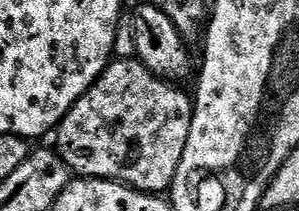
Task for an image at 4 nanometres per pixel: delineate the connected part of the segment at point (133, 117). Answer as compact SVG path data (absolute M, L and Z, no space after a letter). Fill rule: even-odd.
M129 59L130 61L118 60L111 60L110 64L106 66L106 70L94 82L94 86L71 107L68 115L64 115L64 119L58 124L56 130L56 138L58 137L56 152L64 159L64 163L70 168L71 174L75 178L108 179L109 181L119 181L125 185L131 185L133 189L139 189L145 193L165 194L170 186L174 184L176 167L180 167L180 159L184 159L184 147L188 143L188 131L192 127L192 115L194 114L194 103L191 94L189 92L187 94L181 93L178 90L181 88L177 84L163 81L162 78L157 77L151 69L144 67L141 61L137 59Z

